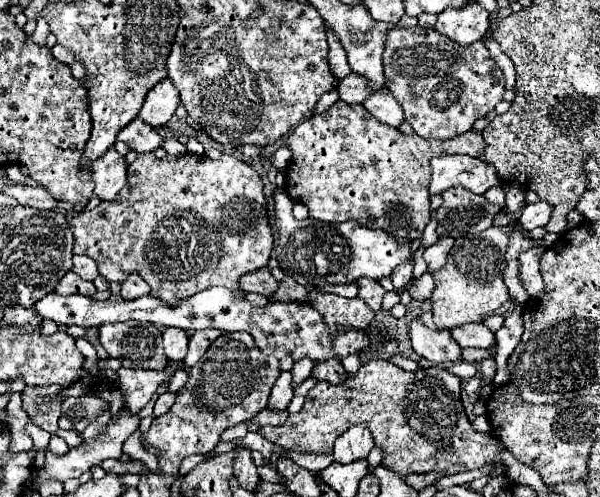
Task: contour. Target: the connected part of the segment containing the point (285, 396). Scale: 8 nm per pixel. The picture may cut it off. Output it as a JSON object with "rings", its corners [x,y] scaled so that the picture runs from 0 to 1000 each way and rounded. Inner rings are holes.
{"rings":[[[472,744],[468,757],[462,761],[455,785],[452,785],[452,801],[448,801],[448,821],[458,821],[458,825],[475,825],[478,813],[485,809],[488,801],[488,777],[485,777],[485,744]]]}

